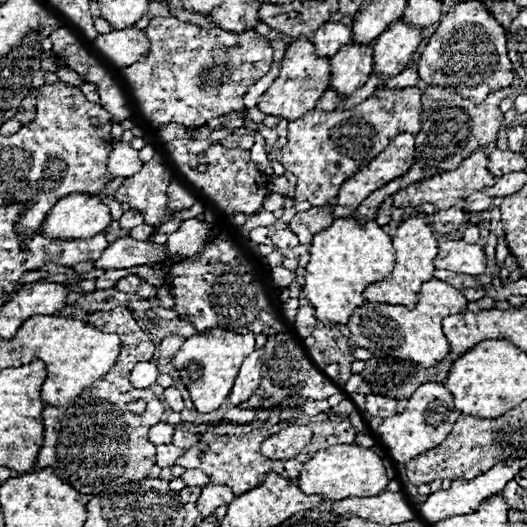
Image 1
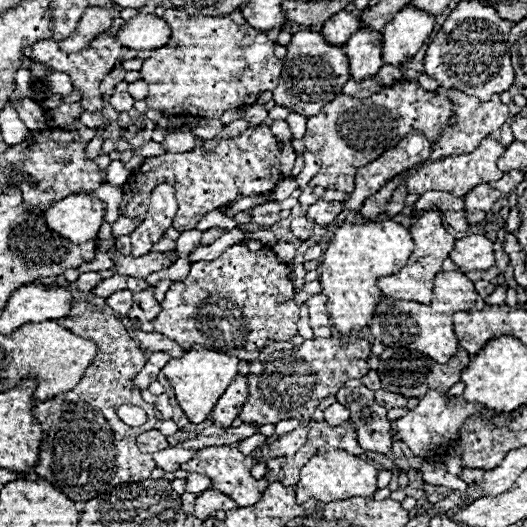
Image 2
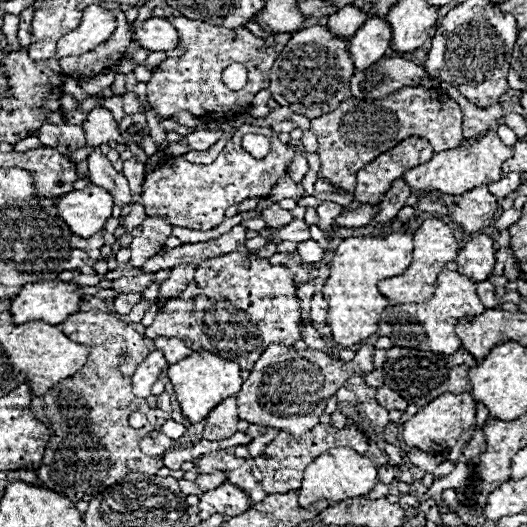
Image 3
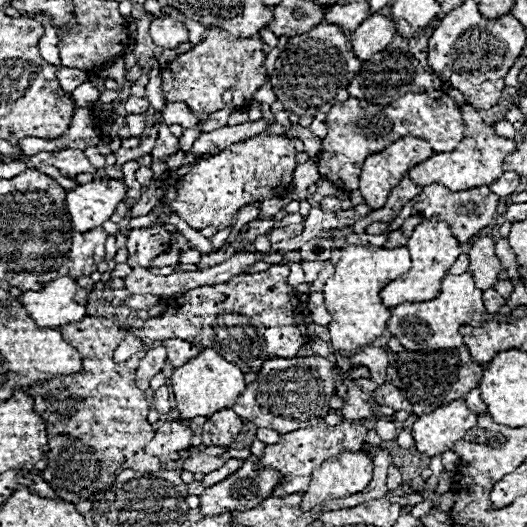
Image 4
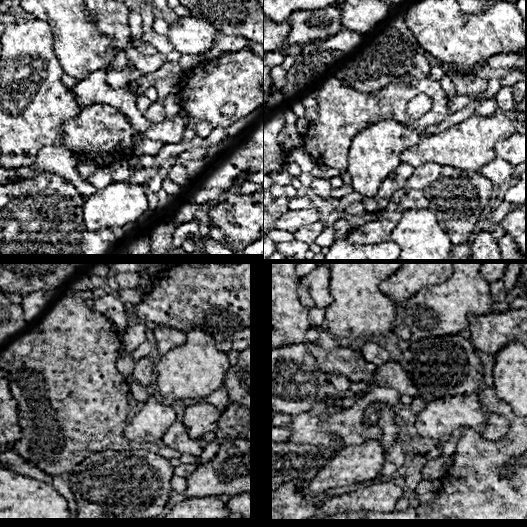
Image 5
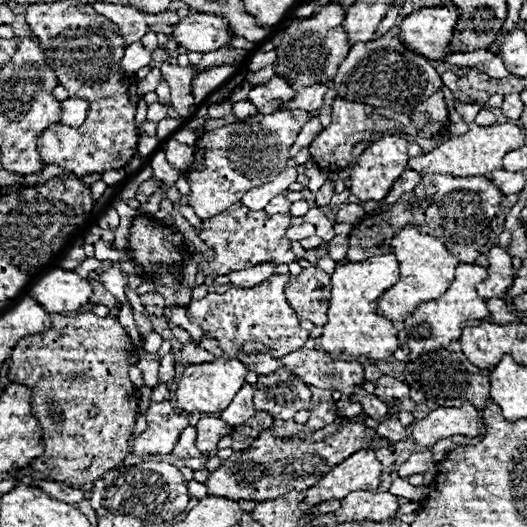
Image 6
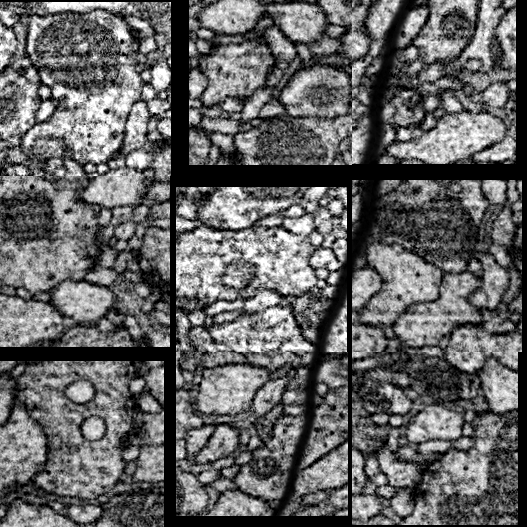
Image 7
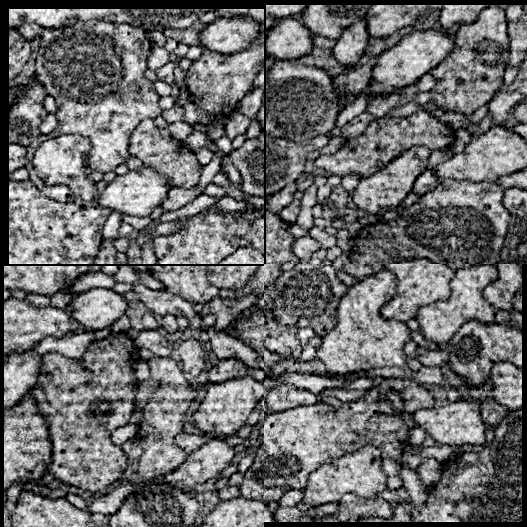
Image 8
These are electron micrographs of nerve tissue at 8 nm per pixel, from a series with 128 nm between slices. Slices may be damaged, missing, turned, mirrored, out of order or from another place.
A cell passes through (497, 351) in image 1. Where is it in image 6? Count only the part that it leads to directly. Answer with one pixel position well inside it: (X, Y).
(521, 391)

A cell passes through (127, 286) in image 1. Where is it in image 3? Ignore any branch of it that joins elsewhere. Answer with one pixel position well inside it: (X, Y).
(124, 304)

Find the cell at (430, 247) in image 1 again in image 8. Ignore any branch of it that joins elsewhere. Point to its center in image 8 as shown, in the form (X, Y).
(422, 280)

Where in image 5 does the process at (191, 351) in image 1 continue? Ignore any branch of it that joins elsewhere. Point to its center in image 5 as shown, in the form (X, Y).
(193, 371)

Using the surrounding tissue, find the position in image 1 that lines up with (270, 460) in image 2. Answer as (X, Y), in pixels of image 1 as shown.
(278, 454)

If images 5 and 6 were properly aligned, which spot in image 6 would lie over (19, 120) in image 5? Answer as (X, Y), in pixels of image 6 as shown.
(19, 128)

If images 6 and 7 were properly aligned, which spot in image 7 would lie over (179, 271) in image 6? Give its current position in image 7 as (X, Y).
(190, 291)

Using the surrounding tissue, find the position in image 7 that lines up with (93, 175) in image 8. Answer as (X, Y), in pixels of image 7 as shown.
(87, 169)

